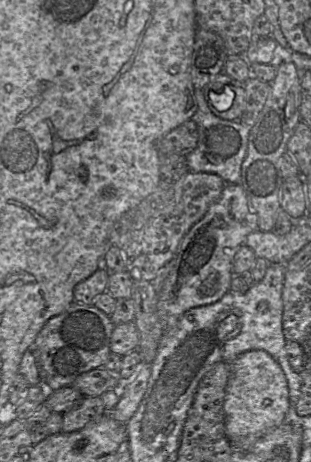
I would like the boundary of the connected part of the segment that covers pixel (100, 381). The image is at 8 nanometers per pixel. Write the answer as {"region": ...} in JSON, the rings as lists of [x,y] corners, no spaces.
{"region":[[[99,367],[80,374],[71,386],[78,389],[85,397],[101,396],[108,390],[117,388],[120,380],[120,372]]]}

